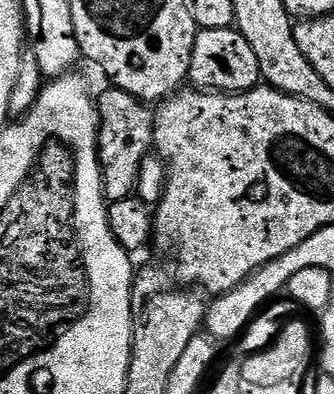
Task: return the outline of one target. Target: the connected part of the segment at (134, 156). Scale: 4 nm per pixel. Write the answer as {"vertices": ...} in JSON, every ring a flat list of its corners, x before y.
{"vertices":[[108,86,101,96,95,97,95,101,96,109,100,112,100,169,104,175,104,190,109,201,121,200,135,193,138,174,142,170,142,162,153,151,154,112,145,101,115,86]]}

